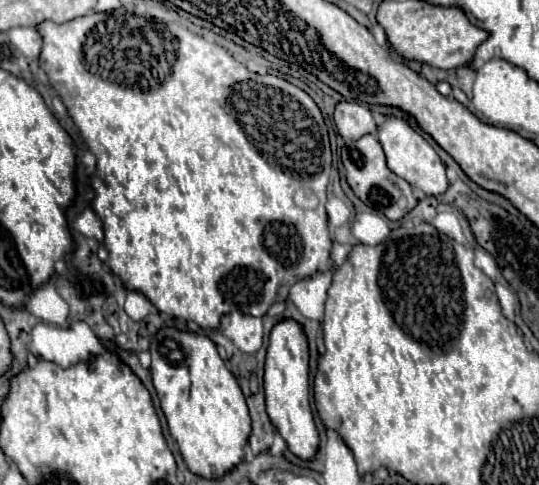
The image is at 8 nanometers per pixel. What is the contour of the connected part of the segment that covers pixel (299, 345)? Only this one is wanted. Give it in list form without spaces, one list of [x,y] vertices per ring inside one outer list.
[[[291,319],[277,323],[271,331],[265,363],[265,397],[267,415],[275,433],[283,437],[293,455],[303,461],[313,461],[319,449],[319,433],[309,407],[309,349],[301,325]]]

